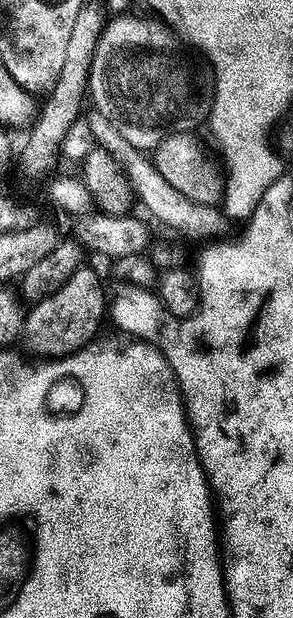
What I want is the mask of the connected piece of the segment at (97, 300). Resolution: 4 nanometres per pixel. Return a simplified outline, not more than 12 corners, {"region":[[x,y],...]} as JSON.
{"region":[[81,265],[31,304],[22,342],[40,357],[91,344],[106,287]]}

